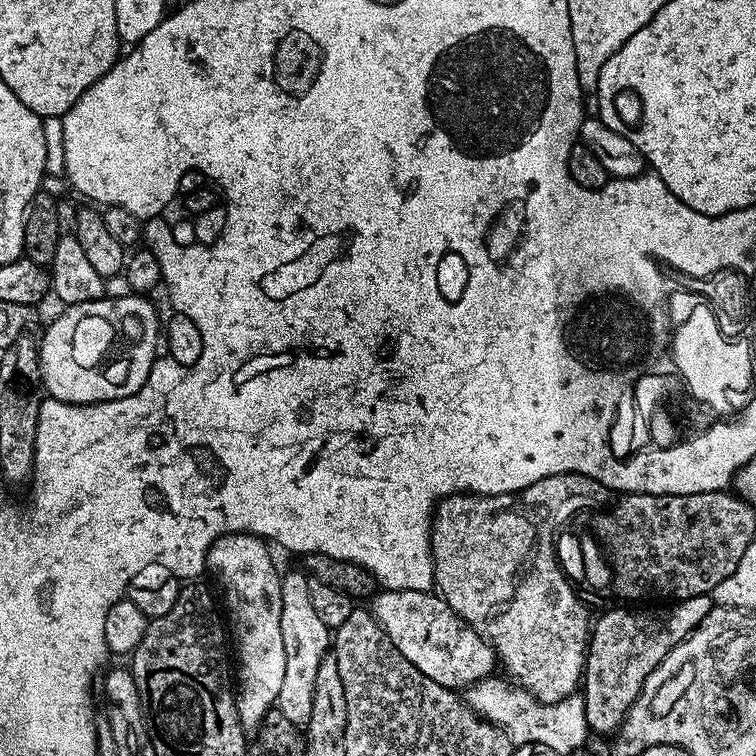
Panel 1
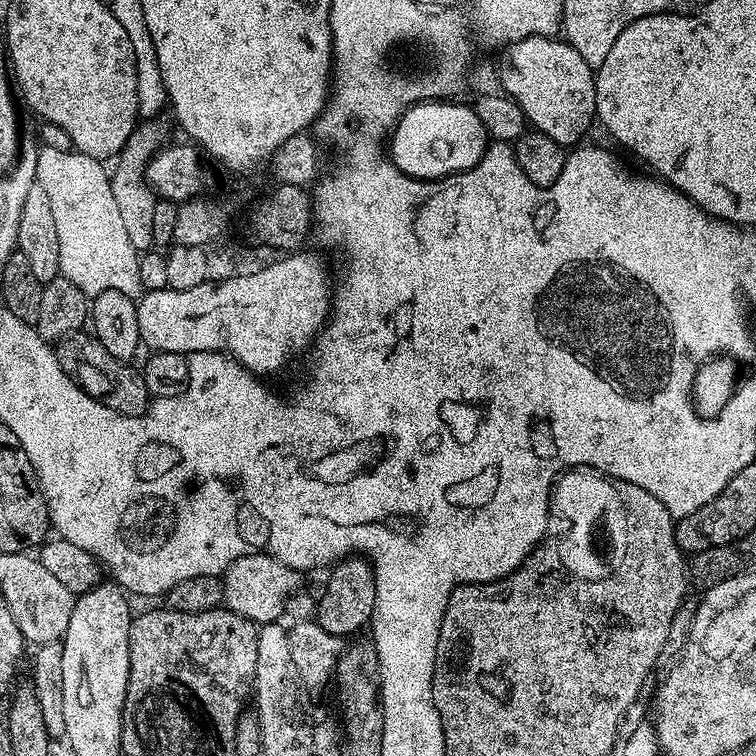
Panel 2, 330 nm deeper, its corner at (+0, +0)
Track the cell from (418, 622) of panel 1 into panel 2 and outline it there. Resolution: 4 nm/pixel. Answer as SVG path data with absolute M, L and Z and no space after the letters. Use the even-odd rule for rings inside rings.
M255 552L240 556L235 562L229 564L228 569L222 574L223 607L229 608L231 612L242 618L256 621L257 625L277 623L285 615L284 607L289 596L294 592L301 591L300 576L301 573L297 569L286 566L283 560L274 559L268 552Z

